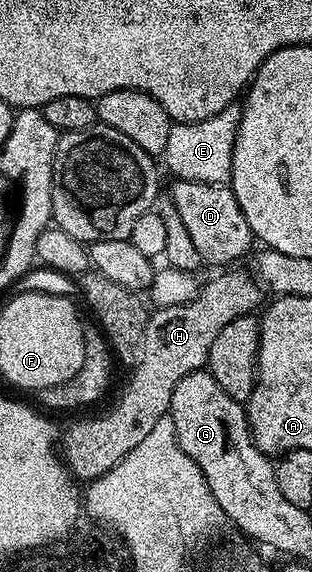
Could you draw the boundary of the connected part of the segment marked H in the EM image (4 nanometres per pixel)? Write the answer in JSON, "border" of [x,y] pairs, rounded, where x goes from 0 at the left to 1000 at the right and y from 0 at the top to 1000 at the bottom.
{"border":[[[747,472],[712,474],[721,477],[686,490],[660,488],[606,526],[500,540],[465,565],[458,598],[446,598],[439,626],[420,636],[426,652],[375,708],[340,727],[260,734],[202,755],[189,769],[189,795],[221,827],[250,841],[282,843],[343,829],[356,815],[420,794],[420,787],[433,787],[433,780],[446,780],[446,773],[458,773],[465,760],[497,747],[497,738],[538,727],[561,675],[599,654],[641,650],[667,638],[676,598],[689,598],[702,577],[715,577],[728,563],[821,547],[840,537],[840,498],[795,474],[734,474]]]}

